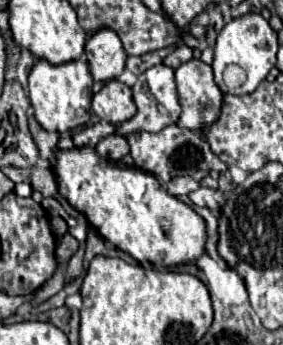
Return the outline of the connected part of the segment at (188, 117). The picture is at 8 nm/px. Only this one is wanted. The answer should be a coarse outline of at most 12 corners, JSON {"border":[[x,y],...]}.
{"border":[[200,59],[176,69],[178,127],[202,133],[224,93]]}

